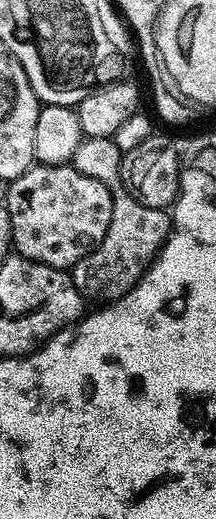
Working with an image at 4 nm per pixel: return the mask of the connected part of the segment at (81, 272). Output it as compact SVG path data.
M95 166L82 167L83 174L85 176L92 177L93 180L99 181L105 186L111 197L111 219L109 220L109 228L105 232L103 237L105 244L99 244L101 252L95 251L95 258L91 260L85 260L82 258L75 267L77 267L77 276L70 276L71 278L77 278L76 289L80 288L97 288L97 286L103 286L103 288L113 288L117 292L117 297L126 298L128 294L125 293L125 286L131 282L131 280L141 280L137 277L137 272L142 272L143 275L148 273L149 267L152 265L149 260L149 254L158 255L159 251L163 249L165 243L168 241L169 235L173 230L173 222L169 217L167 210L158 210L157 208L149 208L145 204L141 204L136 198L129 193L126 186L123 184L123 177L118 168L112 169L111 174L102 174Z

